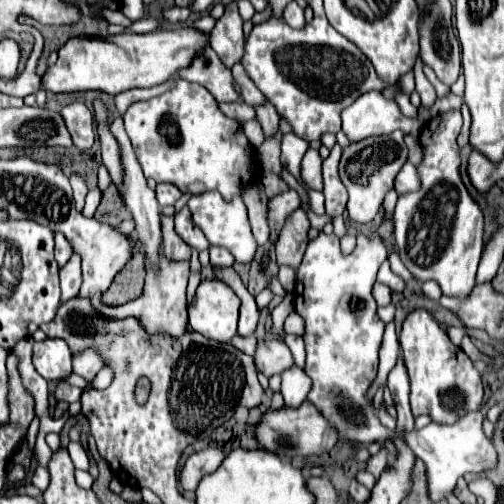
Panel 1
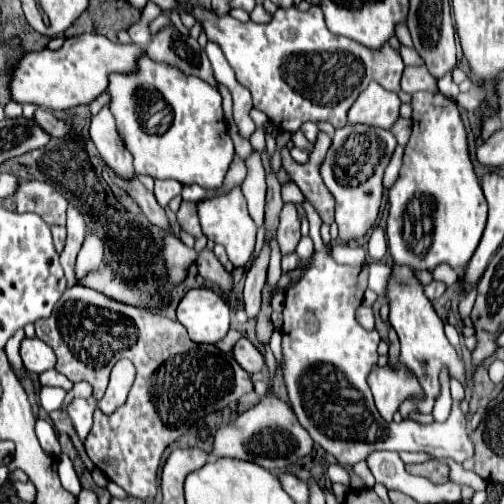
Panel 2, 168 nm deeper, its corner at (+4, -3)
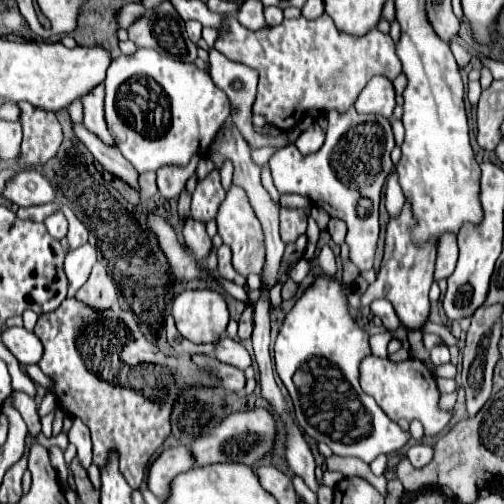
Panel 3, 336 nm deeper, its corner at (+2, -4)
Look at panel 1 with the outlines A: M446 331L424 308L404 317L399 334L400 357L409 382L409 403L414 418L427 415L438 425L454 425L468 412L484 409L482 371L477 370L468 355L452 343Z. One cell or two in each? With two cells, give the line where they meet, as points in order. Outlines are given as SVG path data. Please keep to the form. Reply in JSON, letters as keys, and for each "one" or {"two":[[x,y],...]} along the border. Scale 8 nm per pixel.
{"A":"one"}

